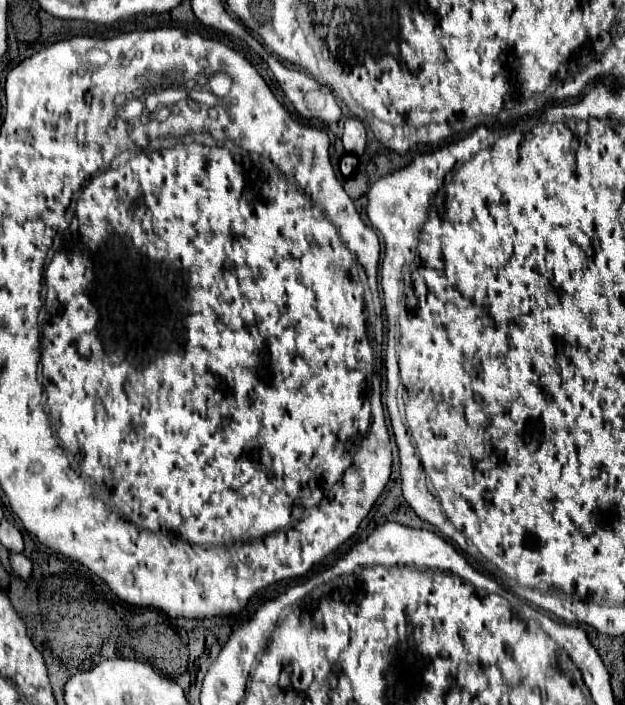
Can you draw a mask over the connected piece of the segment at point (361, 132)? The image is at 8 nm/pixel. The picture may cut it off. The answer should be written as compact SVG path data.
M346 119L344 133L342 133L342 145L346 153L362 155L366 149L366 129L360 119Z

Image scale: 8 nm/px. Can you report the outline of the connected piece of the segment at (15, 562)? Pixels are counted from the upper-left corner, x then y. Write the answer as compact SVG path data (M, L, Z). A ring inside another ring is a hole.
M10 553L10 567L22 579L28 579L30 573L32 573L32 563L22 553Z

